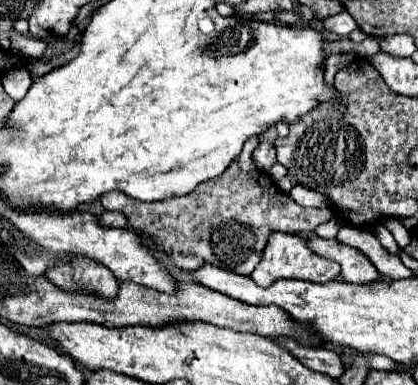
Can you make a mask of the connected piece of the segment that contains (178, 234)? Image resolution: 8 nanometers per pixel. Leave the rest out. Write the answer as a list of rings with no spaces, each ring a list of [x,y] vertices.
[[[247,138],[241,154],[229,164],[227,172],[201,182],[187,196],[163,202],[141,202],[123,192],[101,196],[105,210],[123,212],[129,228],[153,240],[163,256],[183,270],[195,270],[199,264],[211,264],[235,274],[251,274],[261,260],[261,252],[271,232],[313,232],[319,224],[333,218],[329,208],[303,208],[289,194],[275,188],[269,174],[255,168],[253,150],[259,138]]]

